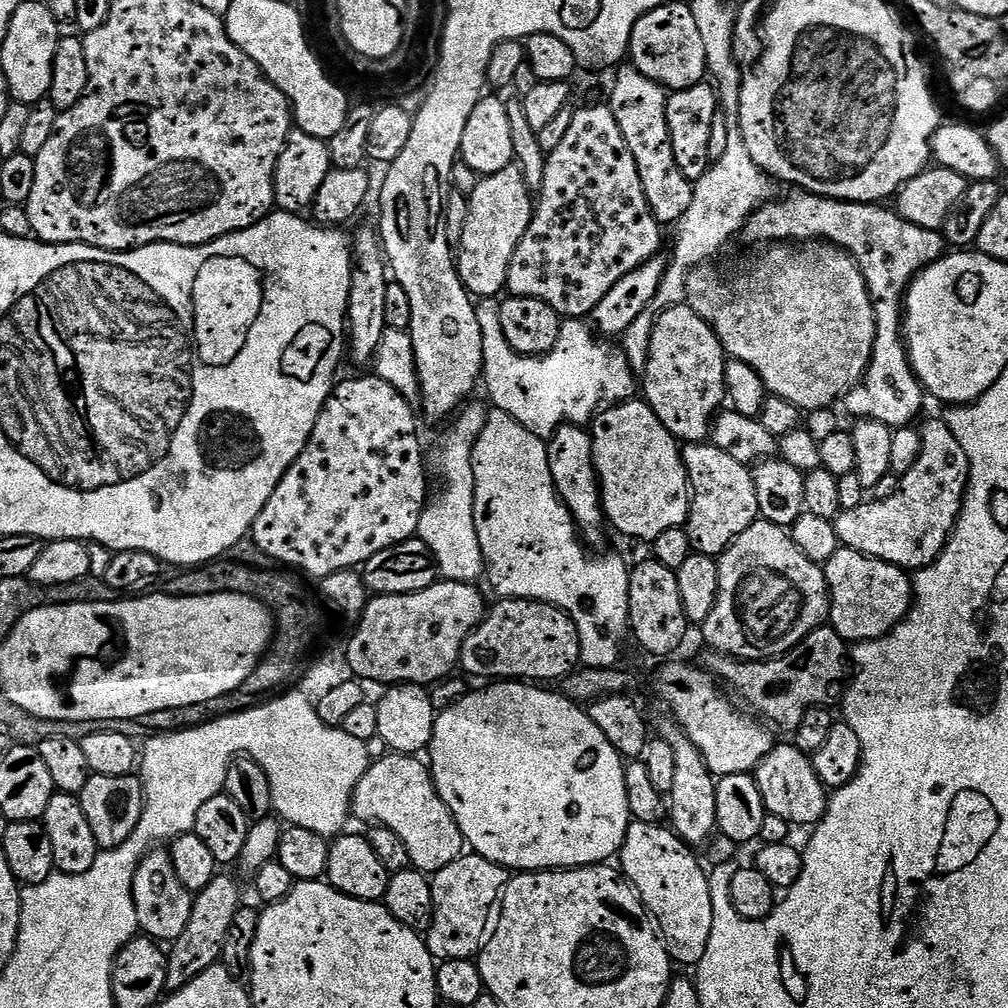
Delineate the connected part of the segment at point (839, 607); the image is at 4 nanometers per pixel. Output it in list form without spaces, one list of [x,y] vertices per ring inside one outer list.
[[[842,546],[836,551],[834,558],[830,558],[830,562],[823,565],[823,570],[828,583],[830,624],[846,642],[877,640],[887,636],[908,617],[914,607],[913,577],[905,569],[894,566],[890,562],[882,562],[873,556],[858,554],[854,550]]]

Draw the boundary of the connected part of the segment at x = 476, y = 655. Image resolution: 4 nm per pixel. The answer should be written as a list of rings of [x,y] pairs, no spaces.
[[[500,598],[495,601],[497,604],[487,609],[485,618],[472,633],[466,638],[466,642],[460,651],[459,667],[465,668],[472,676],[481,676],[484,682],[548,682],[544,680],[556,680],[556,682],[563,681],[565,676],[571,676],[573,672],[577,671],[580,664],[580,639],[578,638],[578,630],[574,626],[574,622],[569,616],[552,604],[543,604],[537,600],[509,600],[507,598]]]

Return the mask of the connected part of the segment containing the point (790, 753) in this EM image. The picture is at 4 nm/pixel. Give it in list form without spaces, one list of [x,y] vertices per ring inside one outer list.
[[[792,742],[777,743],[762,758],[762,762],[754,770],[758,790],[762,794],[764,811],[769,816],[777,816],[787,820],[789,825],[808,824],[815,826],[826,814],[830,799],[829,789],[818,778],[812,765],[812,757],[795,747]]]

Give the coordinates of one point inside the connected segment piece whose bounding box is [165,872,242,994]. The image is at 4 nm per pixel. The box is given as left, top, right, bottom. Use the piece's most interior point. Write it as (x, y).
(201, 945)

